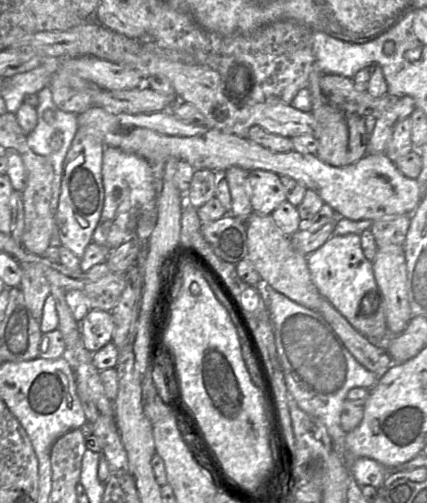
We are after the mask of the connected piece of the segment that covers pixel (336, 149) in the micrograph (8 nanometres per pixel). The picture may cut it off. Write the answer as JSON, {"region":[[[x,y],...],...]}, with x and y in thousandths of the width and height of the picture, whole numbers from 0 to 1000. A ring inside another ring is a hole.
{"region":[[[733,137],[724,151],[721,169],[719,169],[719,173],[714,173],[726,181],[726,187],[728,187],[731,213],[728,213],[726,225],[735,231],[735,235],[742,239],[745,249],[747,249],[745,296],[742,296],[742,302],[738,308],[759,324],[770,326],[782,332],[815,330],[815,328],[822,328],[822,326],[841,320],[859,306],[862,266],[857,260],[857,235],[855,235],[855,231],[845,229],[836,221],[836,215],[831,209],[815,205],[803,193],[799,193],[794,189],[775,187],[775,185],[763,185],[749,169],[749,155],[752,155],[754,147],[780,147],[780,145],[756,145],[745,139]]]}

